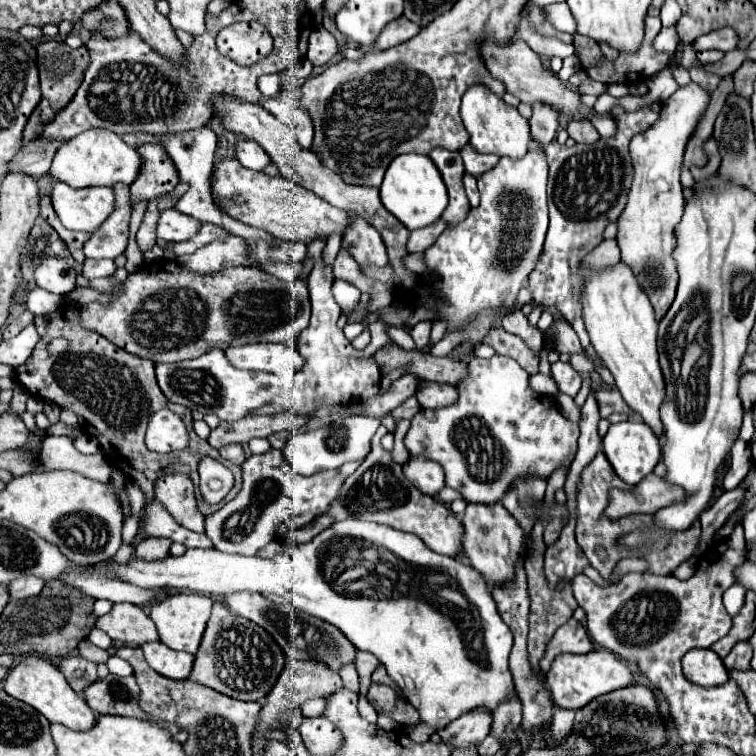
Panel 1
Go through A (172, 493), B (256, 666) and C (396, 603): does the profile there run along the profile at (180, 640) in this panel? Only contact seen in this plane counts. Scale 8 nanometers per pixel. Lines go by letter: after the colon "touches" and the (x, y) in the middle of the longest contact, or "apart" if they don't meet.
A: apart
B: touches (205, 627)
C: touches (198, 593)

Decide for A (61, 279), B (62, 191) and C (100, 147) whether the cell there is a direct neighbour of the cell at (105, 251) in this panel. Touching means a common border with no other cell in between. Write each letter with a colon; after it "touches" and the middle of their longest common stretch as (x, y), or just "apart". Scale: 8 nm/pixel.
A: apart
B: touches (110, 214)
C: touches (121, 184)

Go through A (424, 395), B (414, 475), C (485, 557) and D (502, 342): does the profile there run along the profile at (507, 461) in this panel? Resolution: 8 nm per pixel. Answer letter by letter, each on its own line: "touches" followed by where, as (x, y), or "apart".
A: touches (433, 409)
B: touches (436, 463)
C: touches (484, 503)
D: touches (516, 361)

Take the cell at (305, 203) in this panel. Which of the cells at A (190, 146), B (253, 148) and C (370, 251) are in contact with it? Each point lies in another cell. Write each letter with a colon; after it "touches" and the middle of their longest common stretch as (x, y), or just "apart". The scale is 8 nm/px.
A: touches (235, 217)
B: touches (245, 167)
C: touches (349, 225)

